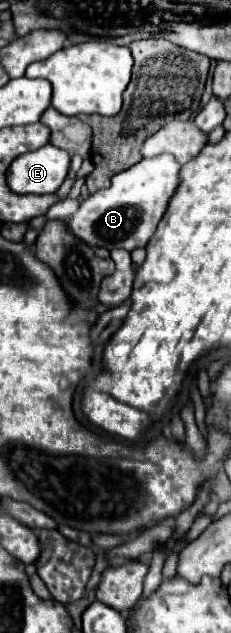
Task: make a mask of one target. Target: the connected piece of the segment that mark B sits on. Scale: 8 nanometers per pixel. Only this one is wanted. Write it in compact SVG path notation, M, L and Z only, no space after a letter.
M171 154L143 158L129 170L115 174L113 186L83 200L81 208L71 218L67 218L69 228L89 246L105 246L109 250L125 248L129 252L135 248L145 248L181 182L179 168L181 164L175 162Z

